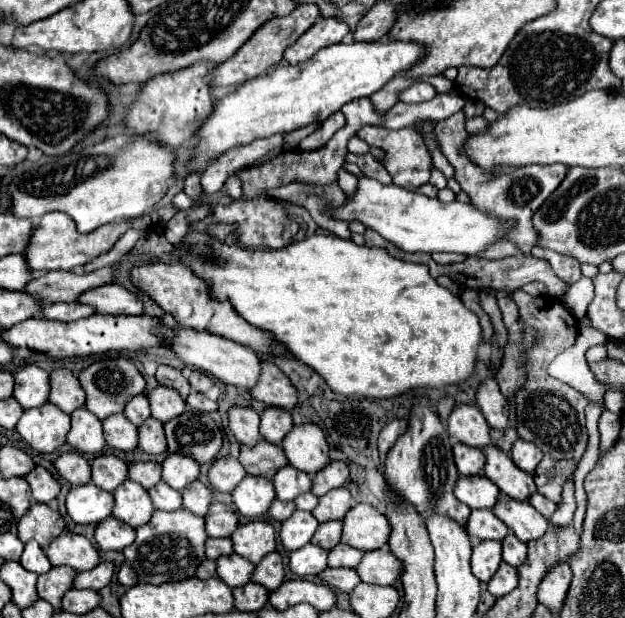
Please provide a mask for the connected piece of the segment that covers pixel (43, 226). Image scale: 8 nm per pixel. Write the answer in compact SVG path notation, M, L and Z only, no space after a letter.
M47 213L39 221L35 221L35 227L33 227L29 243L23 251L23 257L25 257L25 263L31 271L47 271L47 273L49 271L73 271L75 267L93 261L101 251L111 249L115 245L115 241L127 229L131 229L131 227L137 229L137 225L139 225L139 221L135 221L135 223L121 221L119 225L117 223L103 225L87 235L81 235L81 233L77 233L71 217L67 217L65 213Z

